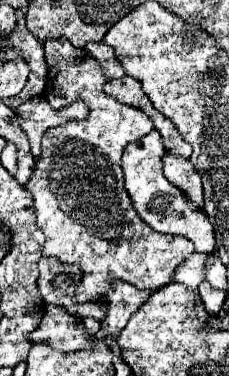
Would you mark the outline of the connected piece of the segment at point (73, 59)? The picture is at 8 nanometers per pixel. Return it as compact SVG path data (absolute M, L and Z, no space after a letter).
M45 41L45 61L49 65L49 85L45 89L45 99L51 107L59 109L65 103L81 99L89 105L91 113L81 123L59 125L47 129L41 141L43 157L37 161L31 183L27 183L29 193L35 197L37 205L37 225L45 233L43 255L57 257L61 263L75 263L85 273L83 281L77 285L77 301L103 301L103 289L109 279L121 279L135 285L139 291L155 291L173 281L175 269L193 253L193 243L179 235L157 233L147 227L131 205L131 199L123 185L123 171L119 165L121 153L127 143L141 139L153 129L151 119L135 107L123 105L103 91L105 75L97 59L87 55L85 49L77 49L71 43L63 41Z

